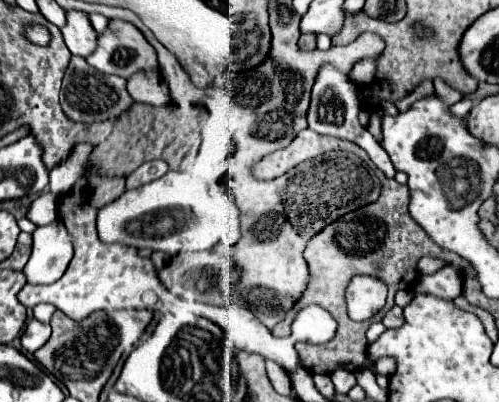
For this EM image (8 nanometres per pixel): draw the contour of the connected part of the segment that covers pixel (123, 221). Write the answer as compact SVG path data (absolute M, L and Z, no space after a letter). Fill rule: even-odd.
M169 170L163 178L153 180L141 188L127 190L111 204L105 204L103 208L99 208L97 212L99 240L107 244L119 242L133 248L151 248L153 252L160 251L170 255L166 264L179 253L179 250L211 248L219 240L227 240L229 238L227 234L235 228L233 224L237 224L235 222L237 206L233 204L233 198L227 196L223 200L217 200L217 198L213 200L207 196L207 192L201 192L195 184L191 184L191 178L183 180L181 176L187 176L187 174ZM187 202L191 210L181 210L181 208L187 208ZM141 216L147 216L147 220L141 220ZM151 216L177 216L177 218L163 218L159 222L149 222L153 220Z

